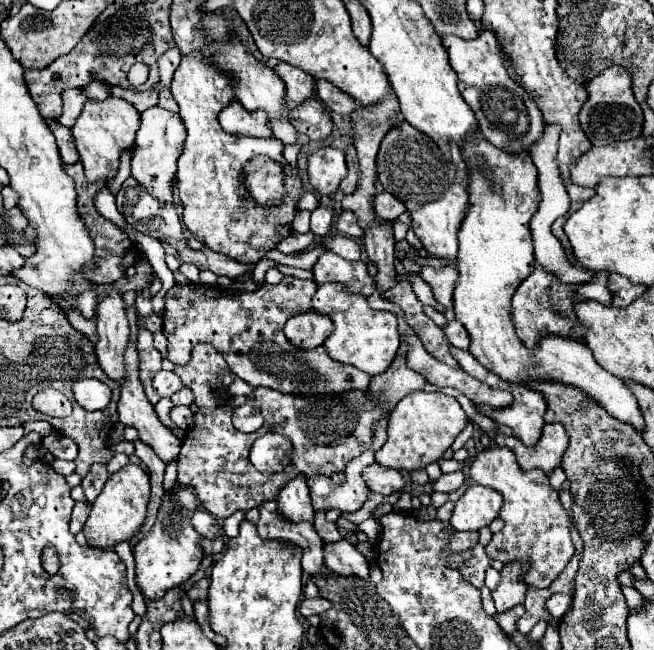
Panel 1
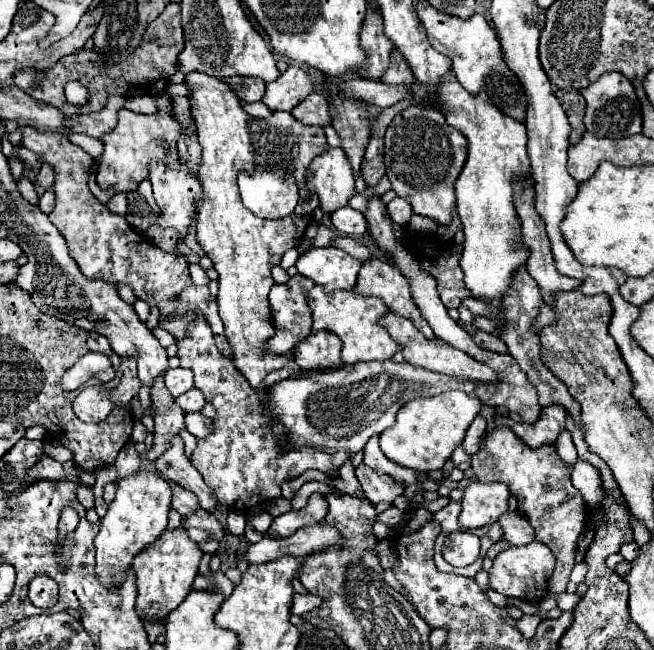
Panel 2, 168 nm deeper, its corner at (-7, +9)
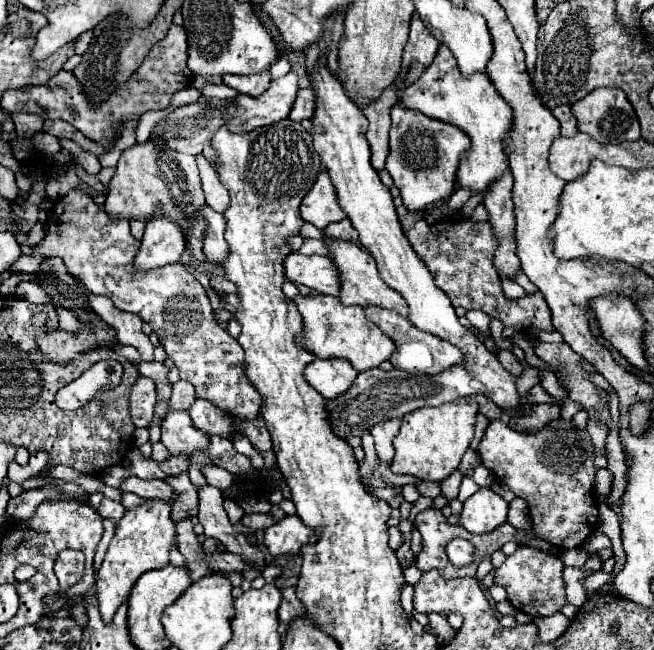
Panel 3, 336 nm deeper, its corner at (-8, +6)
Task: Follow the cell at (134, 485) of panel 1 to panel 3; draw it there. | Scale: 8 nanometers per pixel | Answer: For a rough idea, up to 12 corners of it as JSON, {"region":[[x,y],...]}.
{"region":[[170,505],[128,509],[96,577],[110,623],[142,573],[170,561]]}

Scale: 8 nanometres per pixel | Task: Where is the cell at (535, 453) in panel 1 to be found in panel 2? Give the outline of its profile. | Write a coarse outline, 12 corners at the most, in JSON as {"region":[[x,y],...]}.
{"region":[[561,406],[543,408],[535,424],[495,416],[509,426],[529,448],[553,444],[565,430]]}

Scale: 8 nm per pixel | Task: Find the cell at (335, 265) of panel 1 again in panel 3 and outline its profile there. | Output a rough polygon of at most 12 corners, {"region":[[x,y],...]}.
{"region":[[290,253],[286,279],[322,295],[338,295],[334,263]]}

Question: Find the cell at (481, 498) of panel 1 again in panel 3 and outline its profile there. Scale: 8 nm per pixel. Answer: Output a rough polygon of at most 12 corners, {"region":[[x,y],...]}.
{"region":[[492,489],[466,499],[460,525],[490,533],[506,523],[508,503]]}

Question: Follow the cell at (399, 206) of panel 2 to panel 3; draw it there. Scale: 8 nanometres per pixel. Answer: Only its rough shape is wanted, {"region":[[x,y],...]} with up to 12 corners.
{"region":[[398,207],[400,225],[454,307],[552,331],[540,291],[508,299],[488,221]]}

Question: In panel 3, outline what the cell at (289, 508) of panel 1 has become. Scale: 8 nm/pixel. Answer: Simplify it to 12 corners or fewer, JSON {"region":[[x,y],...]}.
{"region":[[296,515],[266,529],[270,555],[298,555],[314,529]]}

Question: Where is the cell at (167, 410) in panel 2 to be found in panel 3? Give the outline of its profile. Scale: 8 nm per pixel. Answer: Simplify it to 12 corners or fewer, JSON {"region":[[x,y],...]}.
{"region":[[172,455],[160,463],[168,477],[178,477],[190,467],[186,457]]}

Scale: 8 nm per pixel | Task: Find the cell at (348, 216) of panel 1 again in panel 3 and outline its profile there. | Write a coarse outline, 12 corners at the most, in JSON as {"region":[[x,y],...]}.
{"region":[[348,219],[328,225],[324,235],[344,241],[358,241]]}

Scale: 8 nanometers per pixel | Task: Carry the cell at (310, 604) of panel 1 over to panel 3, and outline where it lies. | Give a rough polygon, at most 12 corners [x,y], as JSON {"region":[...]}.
{"region":[[294,587],[282,589],[278,621],[288,623],[304,613]]}

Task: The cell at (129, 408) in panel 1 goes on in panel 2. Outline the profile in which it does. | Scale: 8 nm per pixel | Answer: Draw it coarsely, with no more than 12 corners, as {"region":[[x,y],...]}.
{"region":[[181,436],[157,458],[157,470],[191,490],[203,510],[217,500],[185,456]]}

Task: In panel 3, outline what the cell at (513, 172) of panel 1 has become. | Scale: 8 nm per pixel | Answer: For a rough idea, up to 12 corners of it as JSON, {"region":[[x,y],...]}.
{"region":[[450,49],[402,103],[468,133],[458,181],[486,193],[508,169],[512,109],[482,73]]}

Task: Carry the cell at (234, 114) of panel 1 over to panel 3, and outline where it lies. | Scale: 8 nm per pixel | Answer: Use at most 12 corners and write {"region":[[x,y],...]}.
{"region":[[270,71],[224,75],[242,95],[258,97],[270,87]]}

